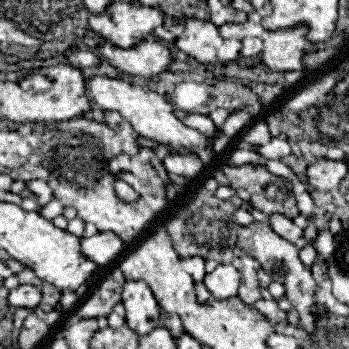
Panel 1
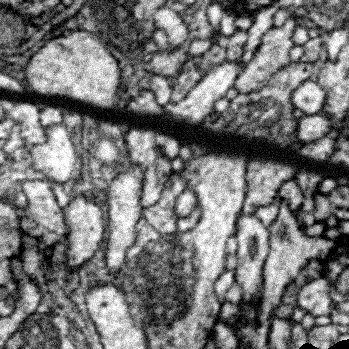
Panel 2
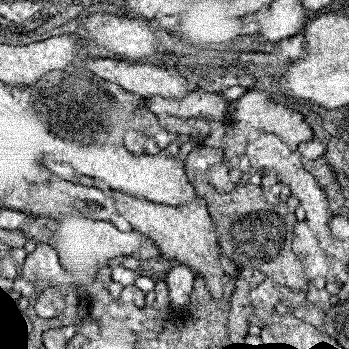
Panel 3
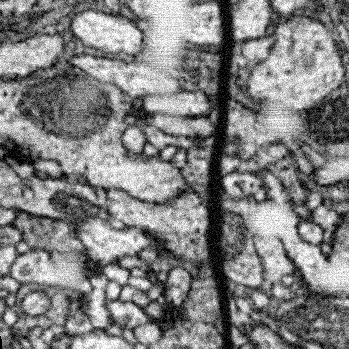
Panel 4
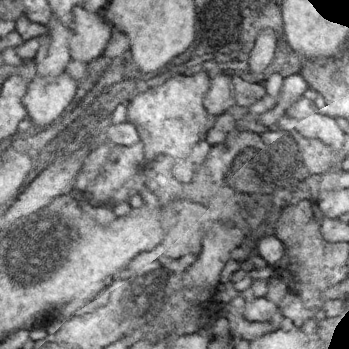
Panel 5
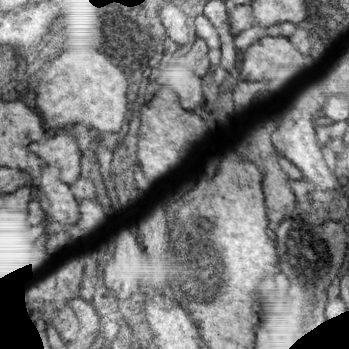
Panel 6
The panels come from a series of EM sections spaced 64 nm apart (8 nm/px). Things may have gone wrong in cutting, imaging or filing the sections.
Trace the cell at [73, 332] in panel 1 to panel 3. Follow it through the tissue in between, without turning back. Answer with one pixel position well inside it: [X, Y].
[132, 296]

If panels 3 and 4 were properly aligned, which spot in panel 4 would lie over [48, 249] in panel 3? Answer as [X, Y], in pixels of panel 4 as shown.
[41, 247]

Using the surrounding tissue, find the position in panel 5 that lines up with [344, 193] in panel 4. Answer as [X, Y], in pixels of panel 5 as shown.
[285, 54]

